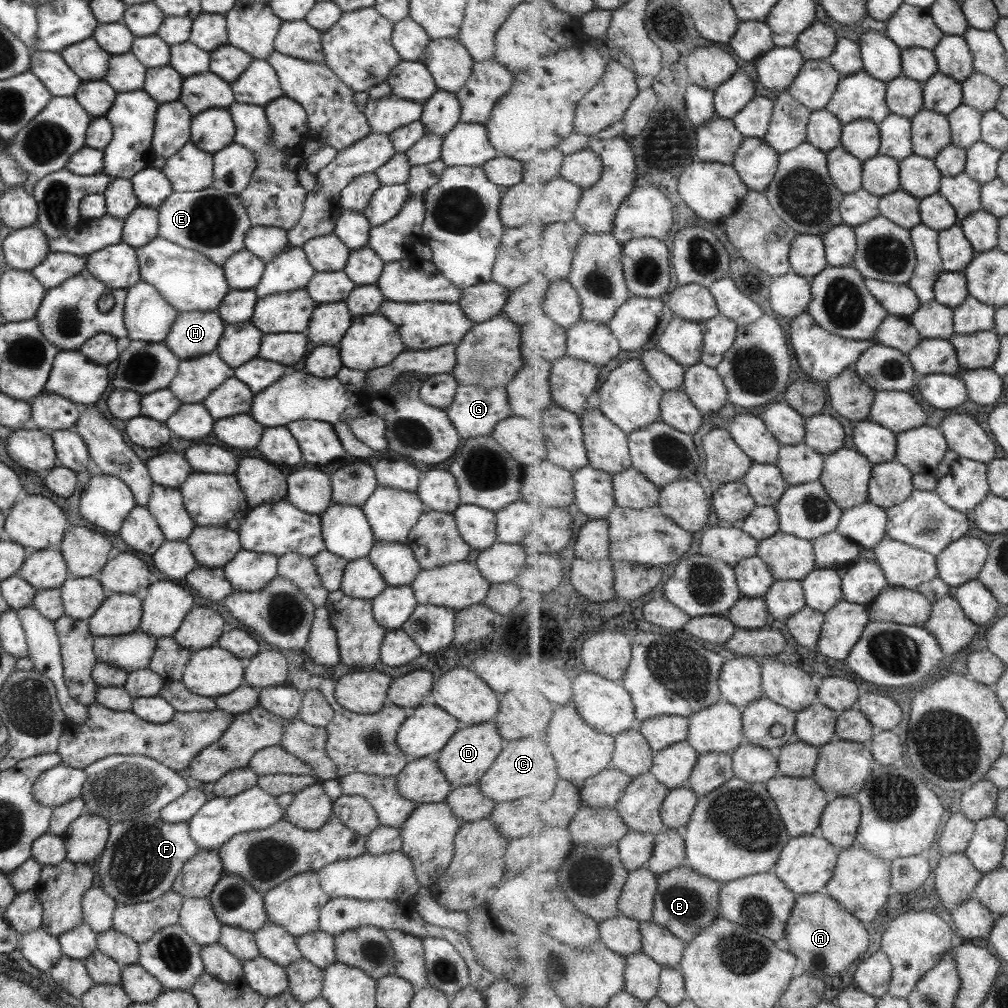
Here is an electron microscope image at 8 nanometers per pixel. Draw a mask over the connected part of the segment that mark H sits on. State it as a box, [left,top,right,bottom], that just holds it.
[163,311,223,360]

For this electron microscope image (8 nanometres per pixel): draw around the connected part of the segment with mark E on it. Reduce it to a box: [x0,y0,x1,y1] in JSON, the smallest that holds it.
[157,187,251,266]

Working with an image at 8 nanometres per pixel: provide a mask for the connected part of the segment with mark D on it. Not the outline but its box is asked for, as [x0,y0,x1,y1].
[436,721,501,789]

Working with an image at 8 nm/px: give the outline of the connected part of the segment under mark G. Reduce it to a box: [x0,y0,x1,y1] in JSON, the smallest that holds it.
[444,386,512,438]

